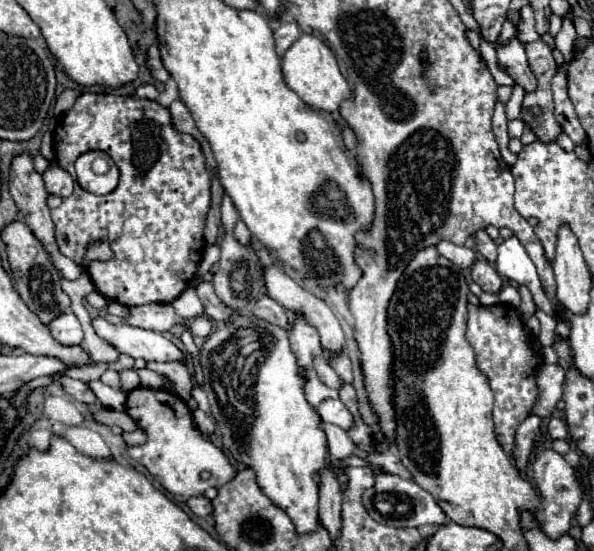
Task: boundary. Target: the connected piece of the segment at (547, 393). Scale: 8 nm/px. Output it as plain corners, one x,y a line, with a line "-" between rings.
543,364
537,372
537,388
539,388
539,398
535,402
535,406
531,408
531,414
545,418
551,416
551,412
555,410
557,402
563,396
561,384
565,378
565,370
559,364

